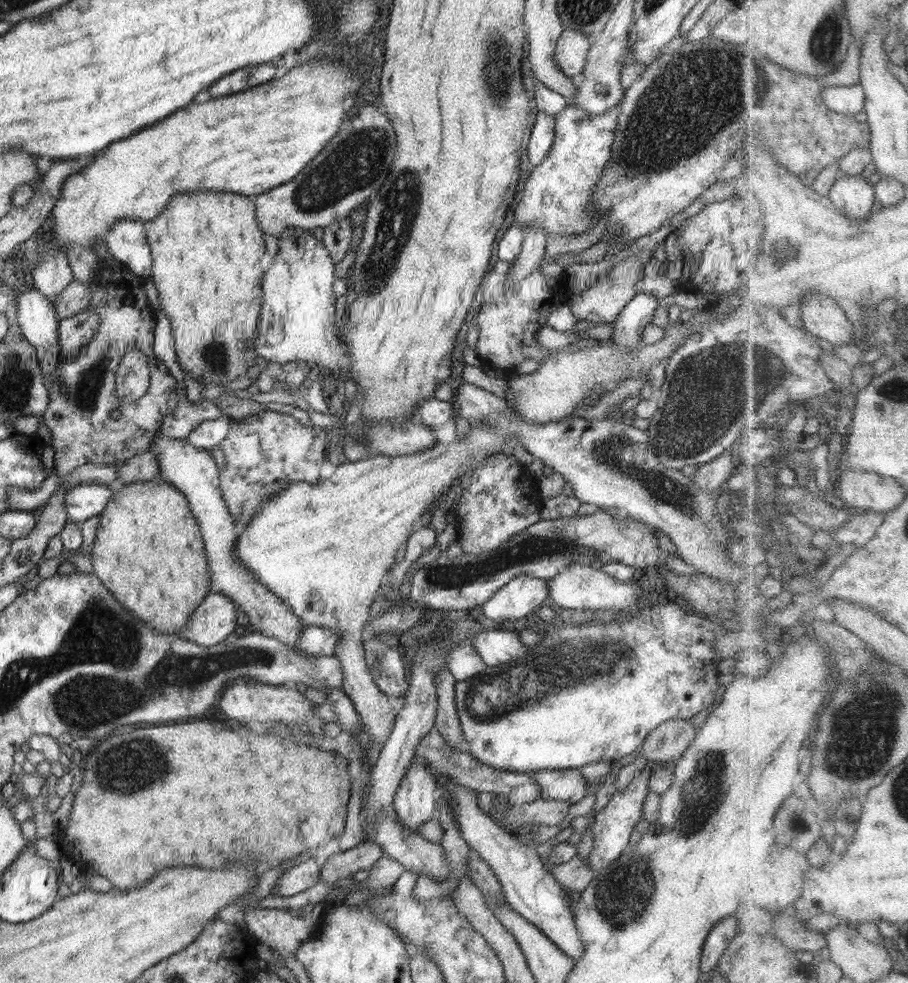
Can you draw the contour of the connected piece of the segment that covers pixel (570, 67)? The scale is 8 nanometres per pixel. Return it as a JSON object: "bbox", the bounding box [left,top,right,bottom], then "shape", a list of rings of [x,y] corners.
{"bbox":[554,28,591,79],"shape":[[[565,28],[554,47],[558,66],[572,78],[579,79],[582,74],[591,39],[579,30]]]}

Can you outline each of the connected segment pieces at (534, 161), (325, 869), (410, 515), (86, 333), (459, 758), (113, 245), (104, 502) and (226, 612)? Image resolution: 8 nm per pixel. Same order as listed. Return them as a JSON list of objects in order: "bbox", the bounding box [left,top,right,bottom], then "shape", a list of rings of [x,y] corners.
[{"bbox":[526,111,555,166],"shape":[[[542,111],[536,114],[536,122],[532,126],[532,133],[528,142],[526,158],[532,166],[539,165],[550,152],[555,135],[555,118]]]},{"bbox":[319,840,384,887],"shape":[[[370,840],[362,842],[350,850],[328,856],[326,863],[321,866],[319,880],[328,887],[334,886],[359,870],[370,870],[383,856],[384,852],[376,843]]]},{"bbox":[235,426,513,746],"shape":[[[471,426],[470,432],[468,432],[466,438],[456,438],[455,441],[447,444],[436,441],[436,444],[433,447],[427,448],[425,451],[419,453],[395,457],[378,455],[366,458],[366,460],[362,459],[350,461],[349,463],[341,463],[337,466],[333,475],[324,481],[319,481],[318,484],[294,482],[288,486],[284,486],[282,490],[277,492],[277,494],[271,494],[267,500],[261,502],[261,505],[258,506],[258,511],[252,515],[248,527],[246,527],[237,540],[235,553],[239,558],[239,561],[245,566],[245,569],[248,569],[262,585],[266,586],[269,591],[272,591],[277,597],[280,597],[291,608],[296,616],[299,616],[306,625],[316,625],[322,628],[329,628],[330,630],[341,634],[337,648],[334,651],[334,655],[336,655],[336,658],[341,662],[341,669],[343,672],[343,686],[341,687],[341,690],[351,698],[356,713],[360,715],[360,722],[362,722],[362,727],[364,727],[364,731],[366,731],[366,736],[368,736],[370,741],[376,745],[382,746],[383,739],[386,739],[386,736],[390,734],[392,727],[394,727],[394,708],[388,701],[389,696],[385,695],[373,681],[372,675],[369,673],[369,668],[367,667],[367,658],[363,651],[363,630],[369,621],[376,617],[370,614],[370,606],[372,606],[377,599],[380,599],[380,588],[382,588],[382,582],[385,581],[386,573],[390,572],[396,561],[401,557],[407,544],[407,539],[413,533],[412,526],[414,526],[414,521],[422,517],[424,513],[432,511],[434,506],[438,504],[438,499],[444,494],[445,490],[448,490],[450,486],[454,486],[456,482],[460,482],[464,485],[475,468],[481,466],[481,464],[491,458],[491,456],[502,453],[503,446],[505,444],[510,444],[513,441],[512,437],[503,435],[498,431],[493,431],[488,427]]]},{"bbox":[58,309,101,360],"shape":[[[85,309],[80,314],[59,321],[58,338],[61,346],[62,360],[74,360],[82,346],[94,336],[101,320],[94,310]]]},{"bbox":[416,730,542,807],"shape":[[[436,730],[430,731],[416,747],[416,756],[424,758],[430,764],[437,775],[453,778],[452,782],[464,786],[477,793],[494,793],[505,796],[512,807],[521,807],[524,803],[542,799],[540,787],[536,779],[532,779],[528,773],[504,772],[504,769],[496,769],[493,766],[481,763],[471,756],[466,750],[458,752],[452,750],[446,740]]]},{"bbox":[104,218,153,276],"shape":[[[127,218],[117,222],[104,238],[112,257],[134,275],[152,276],[153,259],[145,236],[145,222]]]},{"bbox":[65,483,113,524],"shape":[[[84,483],[73,486],[65,494],[65,506],[69,521],[81,524],[97,517],[112,500],[113,490],[108,485]]]},{"bbox":[178,592,239,647],"shape":[[[209,592],[206,598],[197,606],[197,609],[188,619],[185,629],[178,634],[184,640],[195,642],[203,647],[216,646],[222,643],[232,632],[239,632],[237,624],[238,606],[225,594]]]}]

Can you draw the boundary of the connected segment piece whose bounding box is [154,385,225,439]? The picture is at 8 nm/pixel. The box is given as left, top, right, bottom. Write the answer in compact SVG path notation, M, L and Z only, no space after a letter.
M177 385L178 404L173 412L165 415L154 437L164 435L173 439L185 439L203 420L214 420L224 416L218 405L204 399L202 402L190 403Z

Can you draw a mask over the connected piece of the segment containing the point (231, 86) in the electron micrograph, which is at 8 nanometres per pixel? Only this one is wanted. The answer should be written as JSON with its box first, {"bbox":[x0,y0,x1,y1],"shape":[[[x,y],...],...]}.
{"bbox":[202,63,276,99],"shape":[[[273,63],[245,66],[214,81],[202,97],[214,99],[241,93],[253,86],[270,82],[274,76],[276,66]]]}

